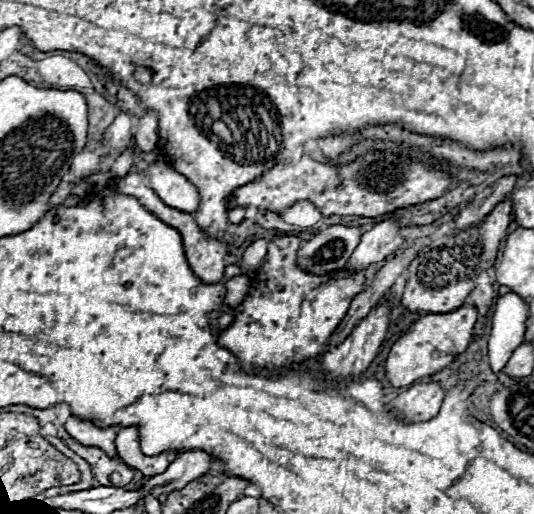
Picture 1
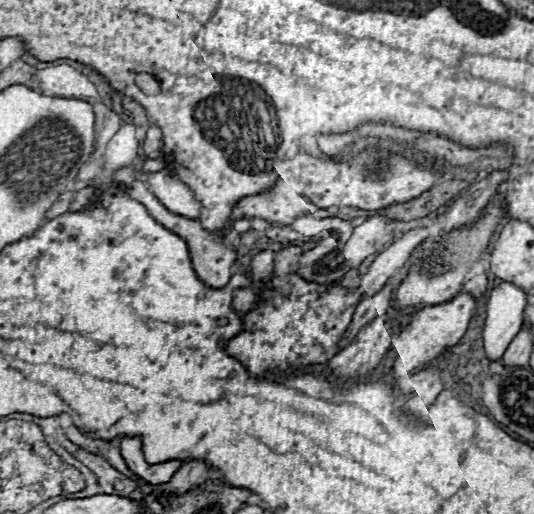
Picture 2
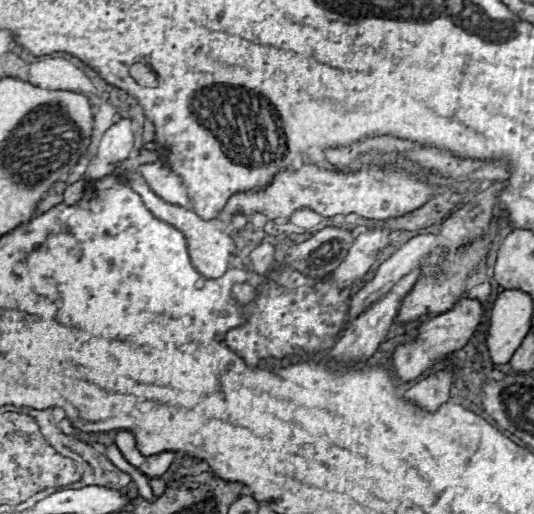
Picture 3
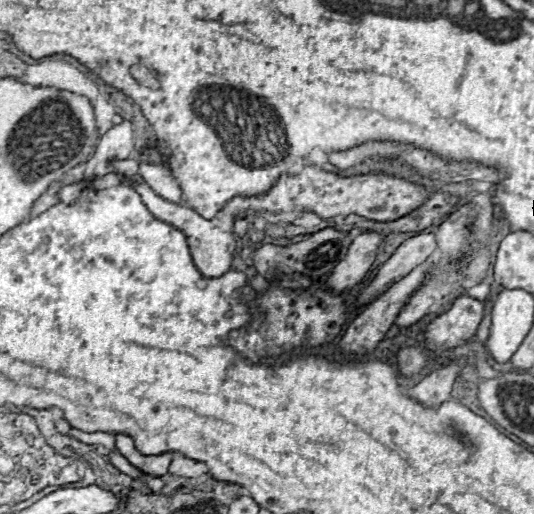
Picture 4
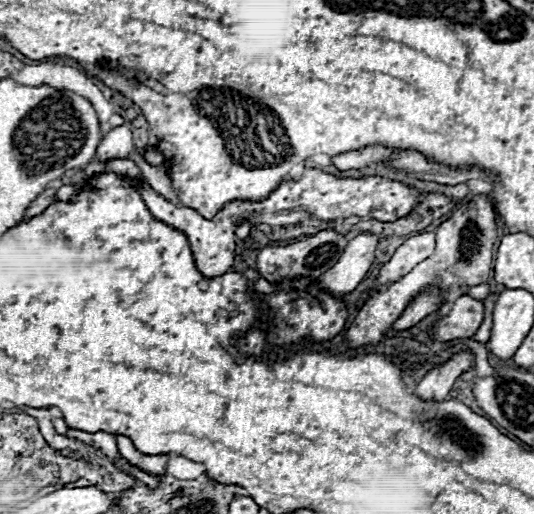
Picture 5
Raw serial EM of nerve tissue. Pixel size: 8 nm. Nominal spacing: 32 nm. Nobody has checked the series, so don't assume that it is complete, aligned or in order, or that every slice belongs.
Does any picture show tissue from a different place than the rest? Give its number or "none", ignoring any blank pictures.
none

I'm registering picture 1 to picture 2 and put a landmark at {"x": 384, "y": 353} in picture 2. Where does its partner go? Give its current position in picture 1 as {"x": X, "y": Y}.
{"x": 379, "y": 345}

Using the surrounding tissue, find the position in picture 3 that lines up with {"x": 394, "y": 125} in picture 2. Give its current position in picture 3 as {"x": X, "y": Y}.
{"x": 399, "y": 133}

